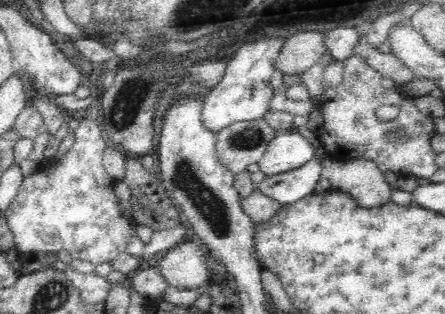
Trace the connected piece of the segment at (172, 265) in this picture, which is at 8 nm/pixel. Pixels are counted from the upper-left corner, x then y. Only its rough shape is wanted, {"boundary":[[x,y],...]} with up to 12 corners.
{"boundary":[[192,237],[151,264],[169,286],[197,289],[211,273]]}

